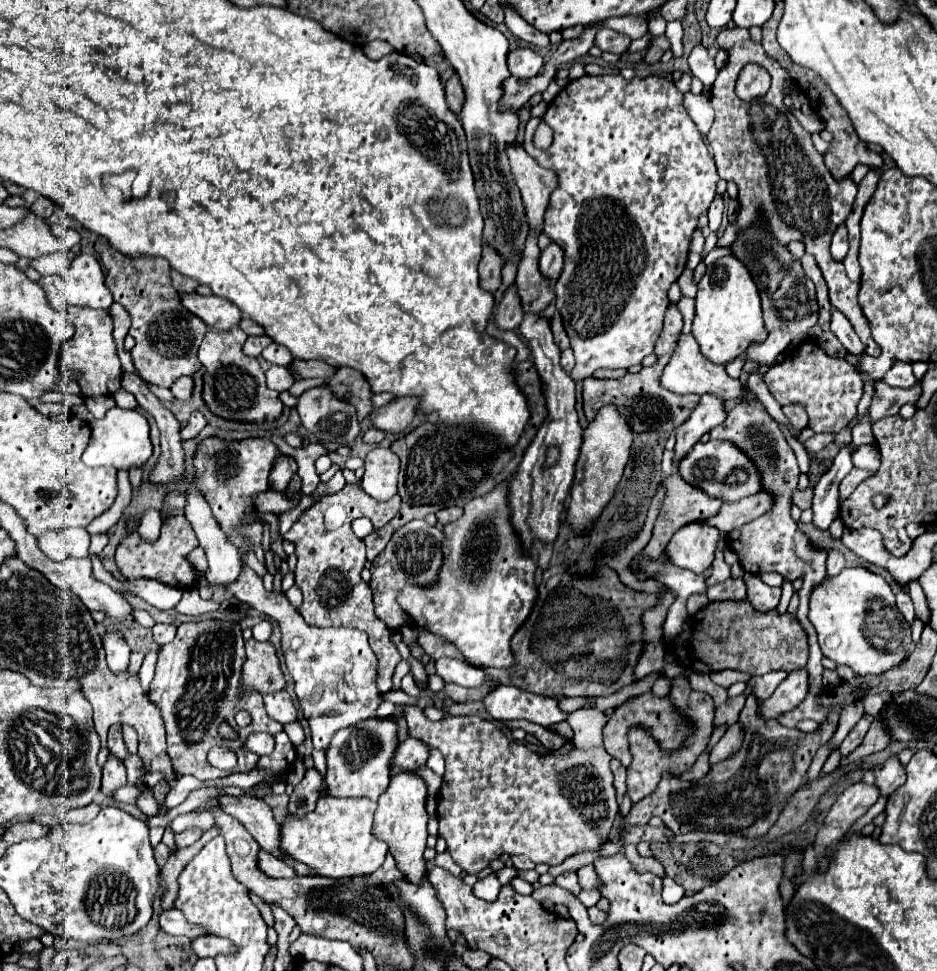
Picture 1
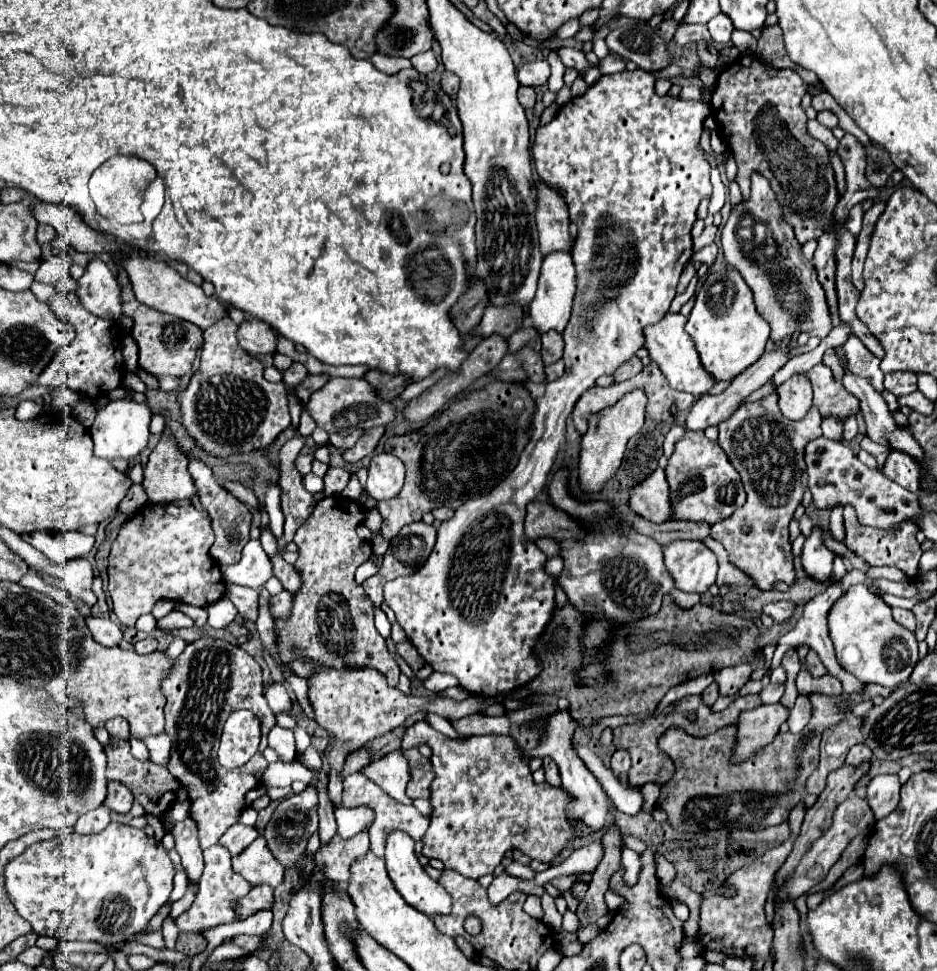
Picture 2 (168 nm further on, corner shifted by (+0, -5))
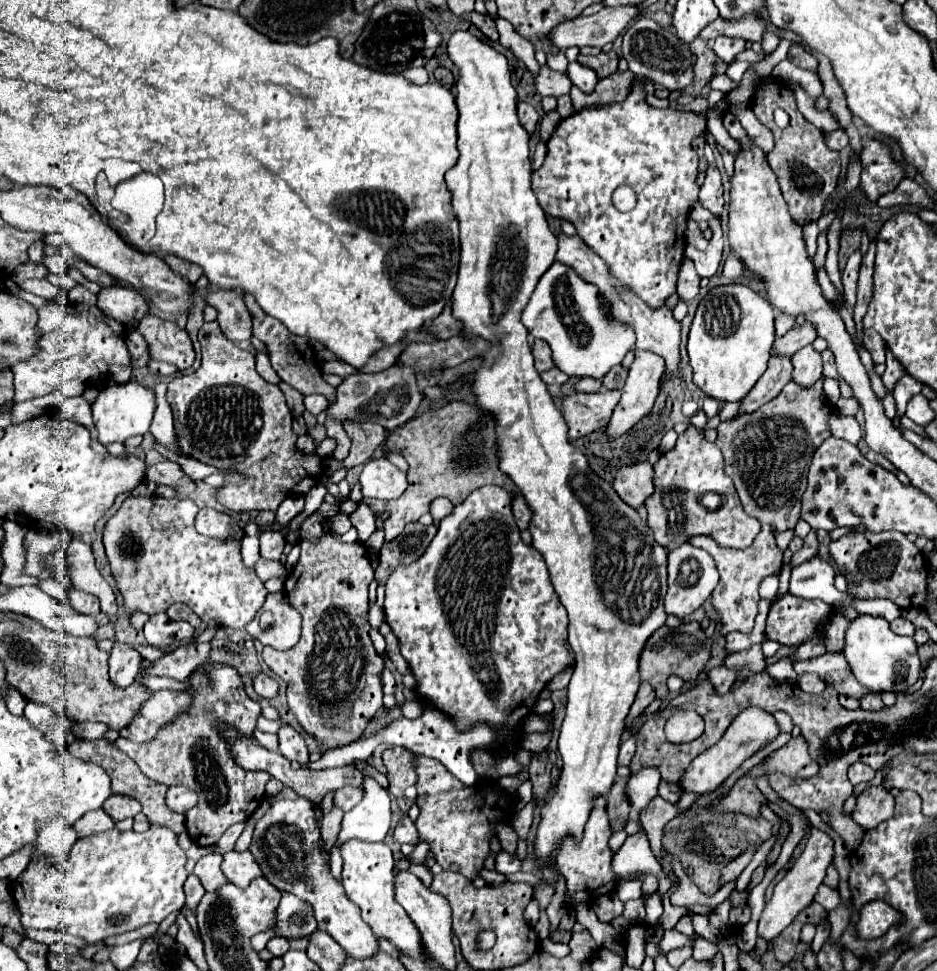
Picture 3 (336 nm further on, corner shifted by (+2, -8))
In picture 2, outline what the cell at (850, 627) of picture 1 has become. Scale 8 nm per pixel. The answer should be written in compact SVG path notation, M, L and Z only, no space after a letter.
M852 585L828 611L828 631L838 663L862 683L896 687L906 681L918 661L918 641L910 629L898 625L892 609L866 585Z

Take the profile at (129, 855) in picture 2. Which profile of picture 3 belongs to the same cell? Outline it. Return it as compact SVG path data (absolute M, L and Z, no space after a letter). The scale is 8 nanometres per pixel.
M152 824L146 832L120 832L116 828L80 838L72 850L70 860L64 866L30 862L26 872L12 882L12 898L20 912L22 926L40 930L62 930L70 936L78 936L86 942L102 942L108 936L116 936L144 924L160 924L170 912L184 906L184 880L188 872L184 868L186 852L178 846L178 834L166 826Z

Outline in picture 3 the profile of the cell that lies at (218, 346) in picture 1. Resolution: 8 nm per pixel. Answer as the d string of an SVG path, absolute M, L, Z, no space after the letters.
M208 322L208 324L204 324L204 326L198 330L198 340L200 340L200 344L202 344L202 364L200 364L200 368L198 368L196 372L192 372L192 374L172 378L172 380L168 382L168 392L166 392L166 400L168 400L168 404L170 404L170 408L172 408L172 414L174 414L174 432L176 432L176 444L178 444L178 448L180 448L184 454L188 454L188 456L192 456L192 458L196 458L196 460L200 460L200 462L204 462L204 464L210 464L210 466L216 466L216 468L224 470L224 474L240 474L240 476L242 476L242 480L240 480L238 484L224 482L220 488L216 488L216 490L218 490L216 500L218 500L224 508L228 508L228 510L234 510L234 512L272 510L272 512L274 512L274 510L284 502L284 498L292 496L292 494L302 494L302 496L308 494L308 490L310 490L312 486L316 486L316 484L320 482L320 478L324 476L324 468L322 468L324 462L322 462L322 458L320 458L316 452L314 452L314 454L304 454L304 452L300 452L300 450L296 448L298 436L296 436L296 432L292 430L292 412L290 412L290 408L286 406L286 400L284 400L282 390L280 390L276 384L268 384L268 382L256 372L256 368L254 368L254 354L252 354L250 350L240 348L240 346L234 344L232 340L228 340L228 338L222 334L218 322Z

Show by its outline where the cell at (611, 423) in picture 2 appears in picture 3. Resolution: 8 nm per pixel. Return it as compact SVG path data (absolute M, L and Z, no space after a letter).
M634 350L634 362L628 368L628 378L626 378L626 384L622 388L622 398L620 398L620 402L618 402L610 422L606 426L606 434L610 436L610 440L616 440L622 434L626 434L640 418L644 418L652 410L652 406L656 402L656 396L660 392L660 380L666 374L664 368L666 368L666 362L662 360L662 356L658 356L654 352Z

